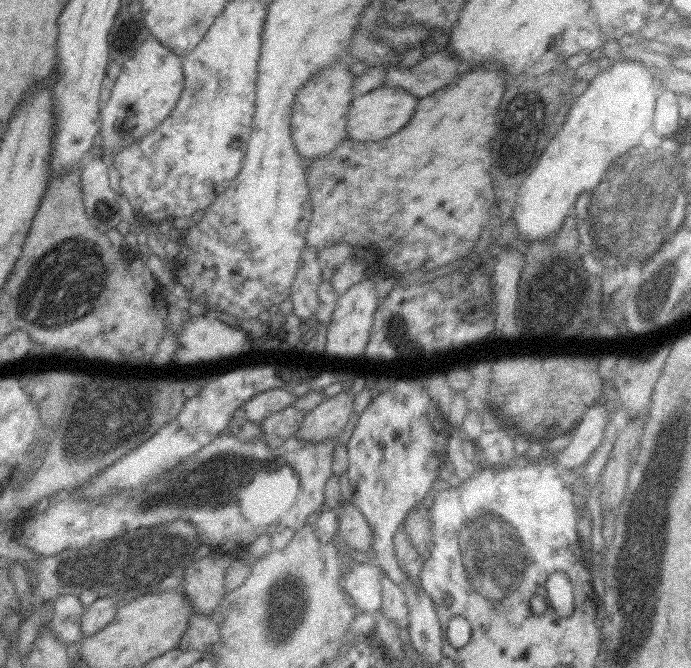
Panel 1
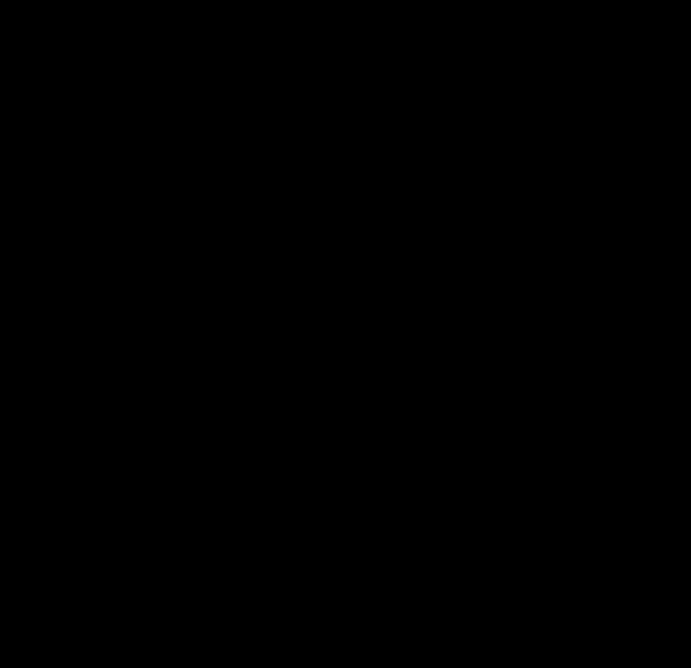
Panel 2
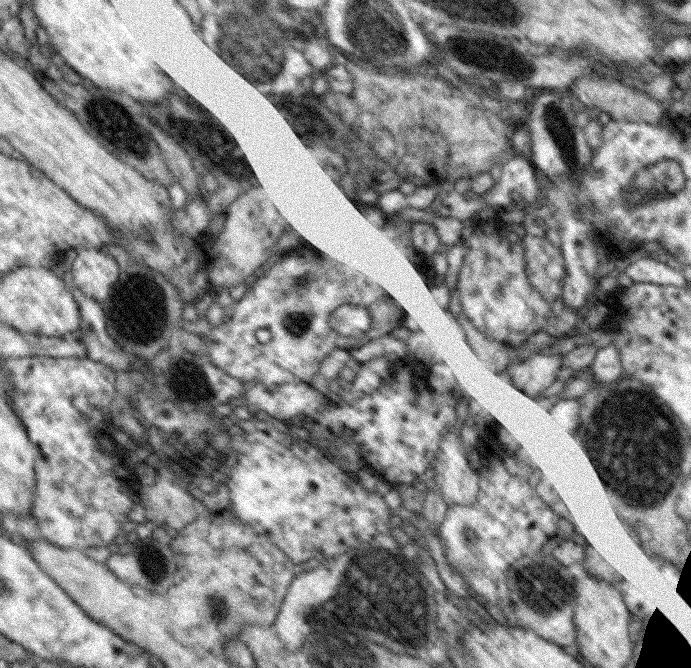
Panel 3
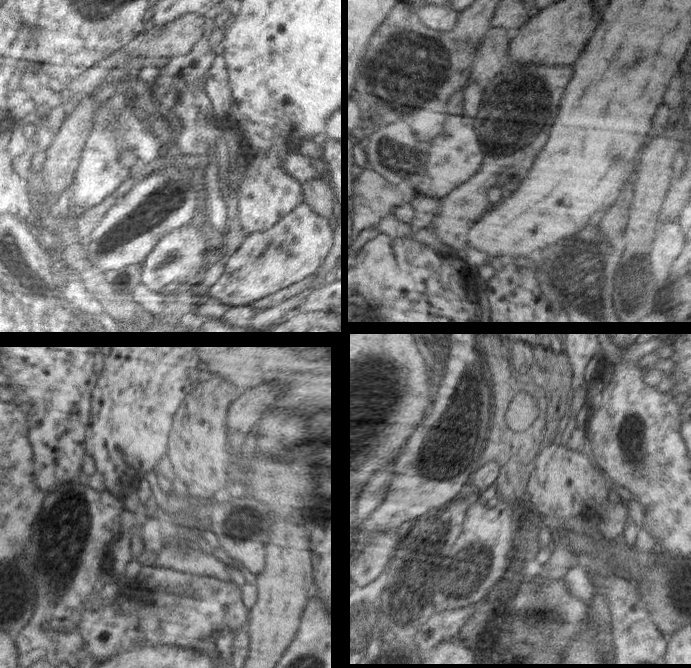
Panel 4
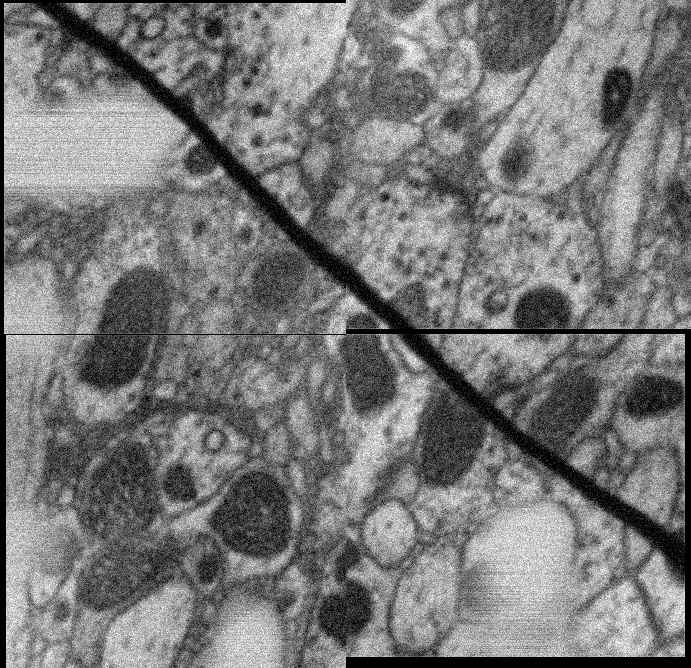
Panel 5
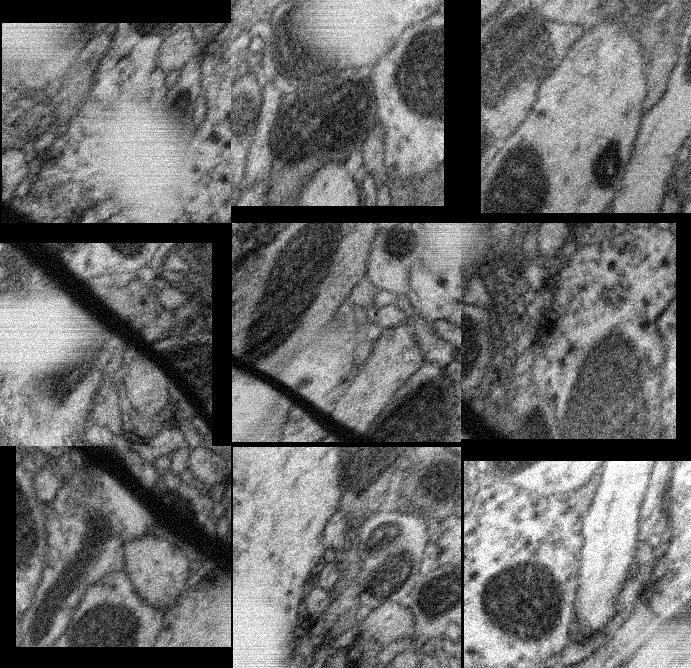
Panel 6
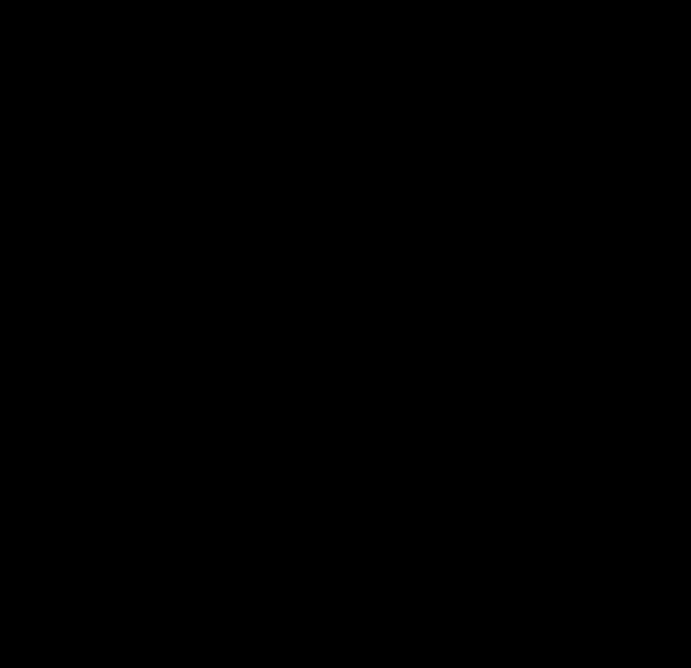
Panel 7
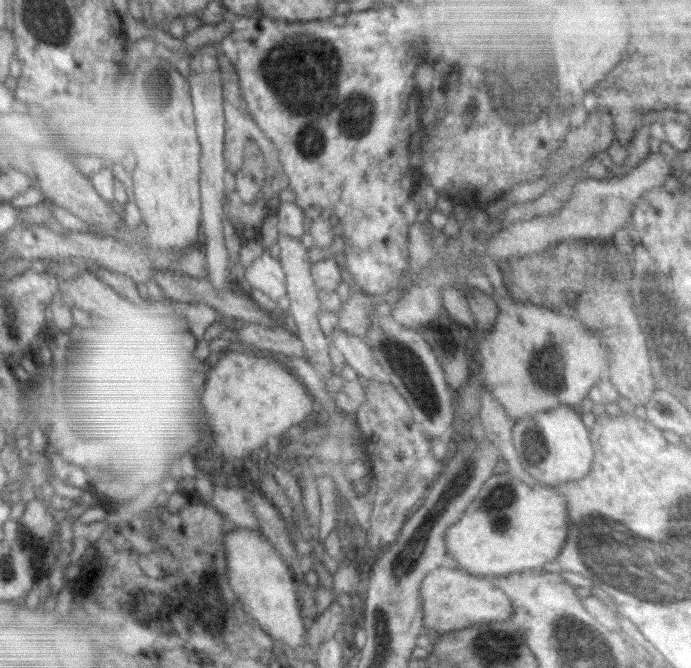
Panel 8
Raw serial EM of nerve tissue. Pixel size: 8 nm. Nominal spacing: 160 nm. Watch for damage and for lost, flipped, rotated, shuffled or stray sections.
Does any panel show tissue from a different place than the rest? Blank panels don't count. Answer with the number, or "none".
8

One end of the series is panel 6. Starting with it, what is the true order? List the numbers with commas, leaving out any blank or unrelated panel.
6, 5, 4, 3, 1

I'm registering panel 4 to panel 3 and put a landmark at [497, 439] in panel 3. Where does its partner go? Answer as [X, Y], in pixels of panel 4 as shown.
[392, 190]

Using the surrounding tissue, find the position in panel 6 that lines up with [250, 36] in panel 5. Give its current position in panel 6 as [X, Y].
[225, 91]

